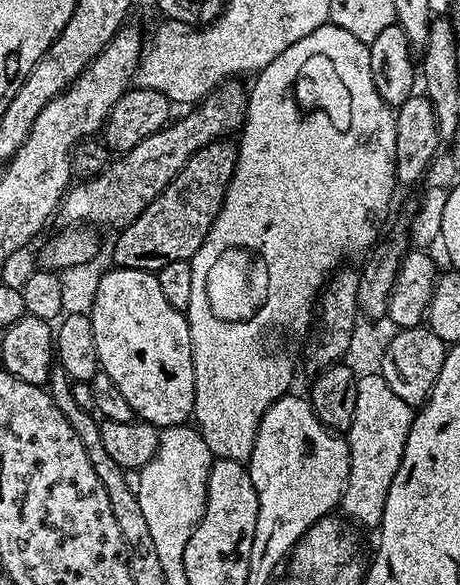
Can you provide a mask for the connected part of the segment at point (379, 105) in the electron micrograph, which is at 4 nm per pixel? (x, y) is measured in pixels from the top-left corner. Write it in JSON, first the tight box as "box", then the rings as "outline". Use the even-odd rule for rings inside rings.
{"box":[187,23,398,462],"outline":[[[330,23],[320,25],[311,35],[303,35],[299,43],[291,43],[283,55],[279,55],[265,69],[256,74],[253,89],[247,93],[245,123],[240,130],[237,146],[237,162],[223,207],[203,239],[203,247],[195,251],[191,267],[191,303],[187,310],[191,347],[193,348],[193,370],[195,371],[195,403],[193,417],[196,428],[200,429],[207,447],[211,447],[214,458],[235,459],[248,462],[261,416],[271,407],[273,401],[279,400],[290,392],[289,384],[293,381],[293,361],[285,353],[277,350],[276,329],[285,329],[293,325],[305,312],[314,308],[315,298],[321,293],[327,278],[342,264],[344,257],[352,253],[372,250],[377,237],[377,216],[389,209],[389,200],[393,189],[398,188],[395,175],[395,127],[397,119],[394,110],[382,99],[373,82],[371,55],[369,46],[345,31],[343,27]]]}

